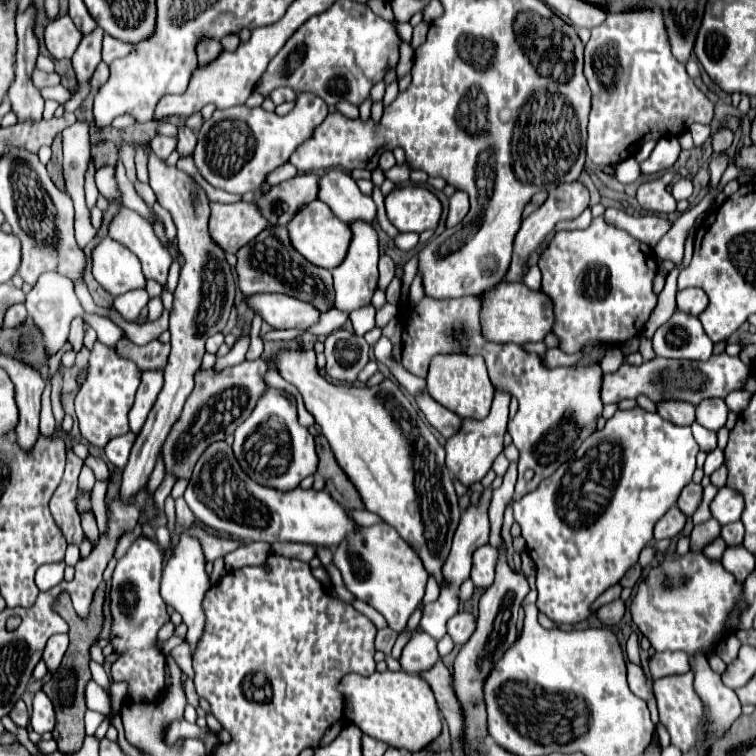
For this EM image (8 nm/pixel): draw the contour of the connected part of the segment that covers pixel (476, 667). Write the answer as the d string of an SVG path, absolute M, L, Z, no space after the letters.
M500 555L498 567L496 567L496 579L480 597L480 613L478 613L476 631L470 637L470 641L460 649L460 653L454 661L454 677L452 679L454 679L454 691L466 713L466 725L468 725L466 733L472 743L478 741L478 745L482 745L484 753L486 753L488 731L486 731L486 709L484 709L484 701L482 701L482 683L484 683L486 675L490 673L490 669L494 667L494 663L514 643L516 633L518 633L516 631L518 609L520 609L522 599L528 595L528 591L530 591L530 587L528 587L526 577L522 573L512 573L504 555Z

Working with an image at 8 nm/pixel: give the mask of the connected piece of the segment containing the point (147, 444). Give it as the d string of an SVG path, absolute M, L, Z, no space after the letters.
M154 151L148 153L148 173L150 173L150 187L156 193L158 203L170 211L176 227L176 247L184 255L184 265L180 271L180 281L174 291L174 303L170 313L170 333L172 333L172 353L168 357L168 365L164 369L164 387L158 395L158 401L154 409L150 411L140 435L136 437L136 443L130 453L130 461L124 467L122 477L122 501L126 505L134 505L134 495L140 493L150 479L150 473L154 471L154 465L158 461L162 443L170 431L170 427L180 417L180 411L184 407L186 397L192 391L194 385L194 373L200 367L206 339L214 333L220 333L230 317L230 311L234 307L234 293L236 293L236 275L234 269L226 263L224 249L212 241L208 233L208 217L210 217L210 201L200 189L200 185L188 177L186 173L180 173L180 169L170 167L164 159L160 159Z

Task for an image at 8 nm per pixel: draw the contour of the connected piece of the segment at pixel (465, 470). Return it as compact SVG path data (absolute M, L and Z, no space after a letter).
M496 391L490 415L482 421L474 421L474 419L464 421L462 429L446 441L446 467L450 469L454 479L458 479L464 487L478 483L490 471L494 459L502 453L504 433L508 423L508 403L510 403L510 395Z

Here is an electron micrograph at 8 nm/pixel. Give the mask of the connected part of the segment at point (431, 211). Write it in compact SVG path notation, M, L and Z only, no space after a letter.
M398 187L386 195L386 213L398 231L436 229L442 205L434 193L424 187Z

